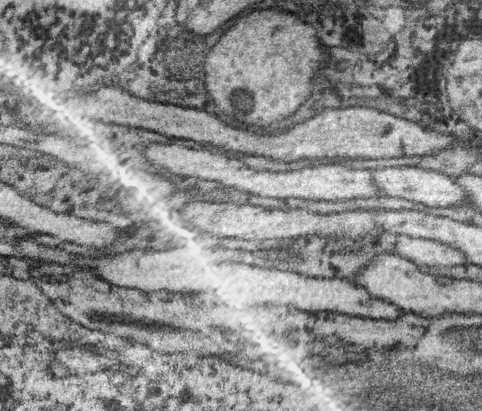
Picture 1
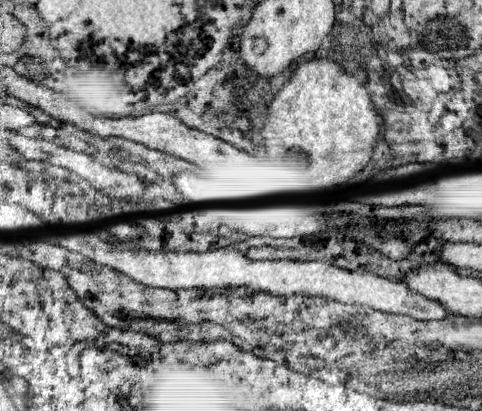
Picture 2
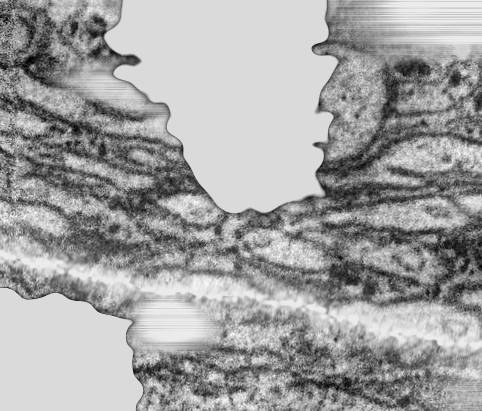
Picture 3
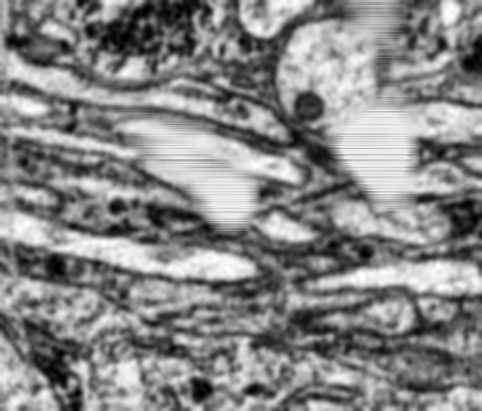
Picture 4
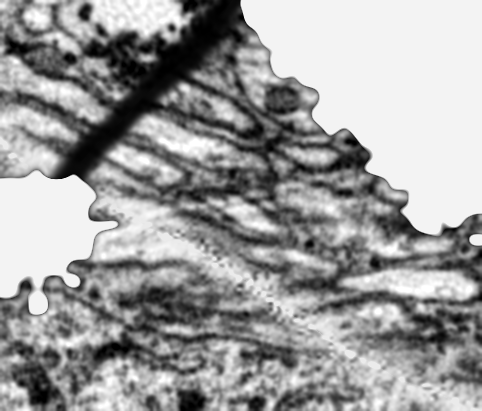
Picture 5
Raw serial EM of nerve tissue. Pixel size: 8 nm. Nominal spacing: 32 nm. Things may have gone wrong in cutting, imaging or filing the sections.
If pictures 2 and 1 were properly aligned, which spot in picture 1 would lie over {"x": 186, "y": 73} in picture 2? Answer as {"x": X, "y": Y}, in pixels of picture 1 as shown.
{"x": 127, "y": 41}

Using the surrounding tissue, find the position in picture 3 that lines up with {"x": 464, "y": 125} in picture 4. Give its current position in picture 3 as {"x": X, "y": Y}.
{"x": 470, "y": 163}

